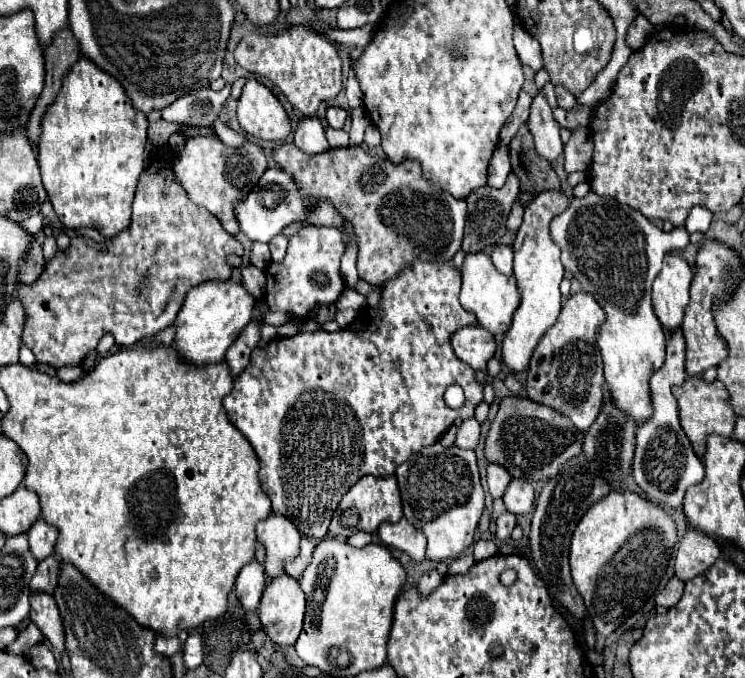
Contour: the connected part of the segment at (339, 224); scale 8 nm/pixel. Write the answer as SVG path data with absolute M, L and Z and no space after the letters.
M268 168L264 172L264 176L260 178L258 182L258 190L252 190L248 194L246 200L238 202L236 206L236 218L240 222L240 230L254 242L270 242L274 236L278 236L286 226L294 224L294 222L300 222L304 226L316 226L316 228L338 228L338 230L346 230L348 234L348 246L346 246L346 252L344 252L344 280L346 284L356 284L358 280L358 272L356 272L356 254L358 254L358 244L356 244L356 236L354 236L354 230L350 226L350 222L346 218L342 218L342 214L338 214L338 210L334 208L334 204L330 200L314 200L314 202L308 202L294 178L282 170L282 168Z

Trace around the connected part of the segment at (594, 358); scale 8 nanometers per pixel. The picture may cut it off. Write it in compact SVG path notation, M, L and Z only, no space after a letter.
M588 292L572 294L552 328L546 330L528 366L526 394L532 402L550 406L566 414L578 430L588 430L596 420L604 398L604 364L596 344L596 334L604 324L606 314L602 306Z

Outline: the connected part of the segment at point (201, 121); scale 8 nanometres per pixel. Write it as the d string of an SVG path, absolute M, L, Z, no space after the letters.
M230 84L224 90L214 92L210 88L198 90L196 94L180 96L176 102L162 110L162 120L166 122L192 122L194 126L202 128L214 122L220 116L224 100L230 96Z

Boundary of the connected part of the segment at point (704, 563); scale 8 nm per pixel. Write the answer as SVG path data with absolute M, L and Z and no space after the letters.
M686 530L684 538L678 542L678 552L676 552L676 564L674 564L674 572L680 580L688 582L690 578L702 574L706 568L710 568L720 556L720 546L706 534L698 534L696 530Z

